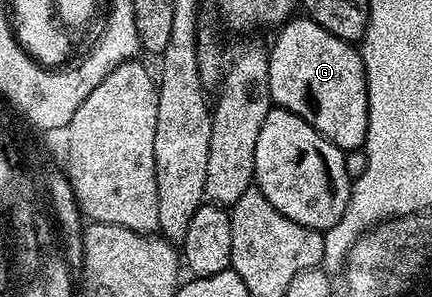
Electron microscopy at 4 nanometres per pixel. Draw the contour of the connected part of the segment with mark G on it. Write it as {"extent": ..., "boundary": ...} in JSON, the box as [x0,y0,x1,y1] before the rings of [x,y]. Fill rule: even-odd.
{"extent":[269,17,368,152],"boundary":[[[291,17],[277,28],[274,48],[269,48],[270,97],[275,107],[283,107],[296,117],[308,121],[328,141],[332,141],[344,152],[365,148],[368,133],[368,89],[366,88],[366,70],[362,64],[361,50],[353,42],[328,33],[317,21],[309,17]]]}

